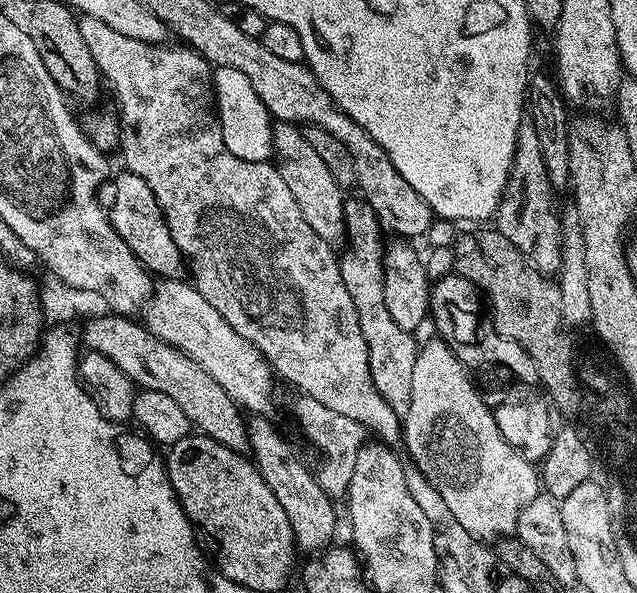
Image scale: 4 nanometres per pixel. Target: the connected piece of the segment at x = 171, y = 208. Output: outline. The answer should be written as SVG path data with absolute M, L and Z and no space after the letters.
M79 19L81 37L85 37L85 45L89 45L89 53L93 53L93 61L99 67L100 76L111 86L111 91L115 94L115 99L119 102L117 114L121 124L119 132L119 147L123 151L122 166L141 177L145 185L153 191L160 209L167 220L169 233L172 234L173 241L176 242L177 249L189 264L189 275L195 287L233 325L245 341L249 341L259 352L262 353L267 362L271 364L271 370L276 376L288 379L295 387L300 387L302 394L315 401L321 401L325 409L333 409L333 413L341 413L341 417L349 417L357 421L362 427L375 431L380 440L388 445L399 445L403 442L403 424L401 417L381 397L381 393L375 387L375 382L371 376L371 362L369 361L369 349L363 336L363 326L359 320L359 307L353 305L353 297L349 297L349 289L345 289L345 281L341 279L341 269L339 268L339 255L336 248L330 243L326 243L313 229L309 229L309 221L301 217L301 209L297 209L297 201L293 201L293 192L289 190L289 185L281 177L278 166L274 162L254 163L253 161L241 161L241 157L233 157L227 148L227 136L221 116L217 110L217 96L215 94L215 81L213 78L212 64L208 63L198 51L191 50L186 45L171 47L172 45L160 45L158 43L146 43L137 41L133 37L125 37L125 33L117 33L117 29L111 29L105 25L105 21Z

